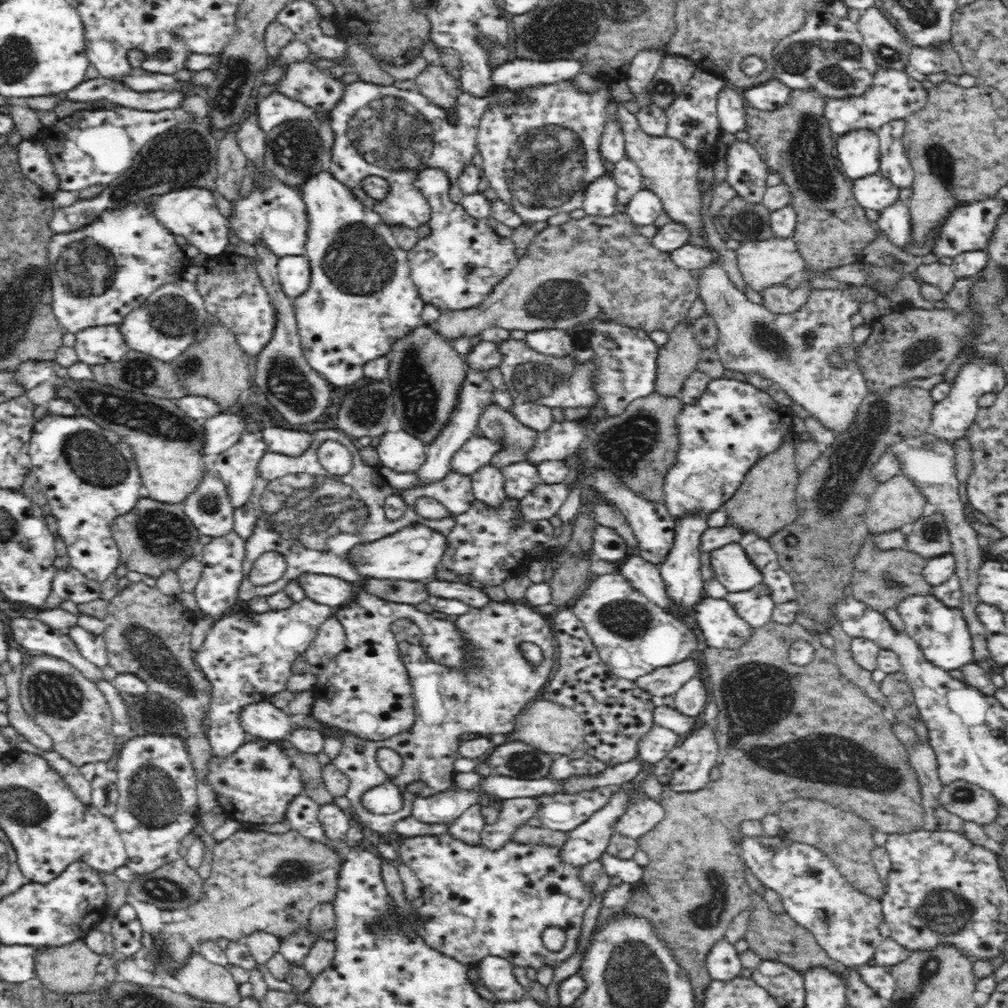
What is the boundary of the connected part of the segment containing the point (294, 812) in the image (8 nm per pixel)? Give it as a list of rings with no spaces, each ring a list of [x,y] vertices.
[[[306,795],[298,796],[288,807],[287,820],[292,829],[314,842],[320,842],[330,847],[332,840],[324,832],[318,816],[319,804]]]

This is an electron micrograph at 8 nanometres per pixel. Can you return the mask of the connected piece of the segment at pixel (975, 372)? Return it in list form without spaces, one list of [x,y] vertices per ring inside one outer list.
[[[970,359],[958,372],[954,382],[951,384],[950,394],[934,403],[932,409],[932,420],[928,431],[939,437],[939,440],[955,441],[966,435],[967,430],[972,426],[980,409],[977,403],[981,394],[987,392],[999,393],[1006,385],[1006,371],[986,359]]]

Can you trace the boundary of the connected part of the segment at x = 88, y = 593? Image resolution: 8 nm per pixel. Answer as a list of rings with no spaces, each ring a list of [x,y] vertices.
[[[68,566],[57,570],[52,580],[52,594],[48,596],[46,605],[50,609],[58,608],[58,604],[71,600],[76,604],[98,600],[102,590],[101,582],[88,578],[78,569]]]

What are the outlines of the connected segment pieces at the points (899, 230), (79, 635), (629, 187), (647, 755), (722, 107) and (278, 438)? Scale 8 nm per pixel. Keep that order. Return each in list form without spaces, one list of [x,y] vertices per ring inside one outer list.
[[[898,199],[894,204],[883,208],[879,212],[877,223],[880,232],[884,232],[892,244],[901,247],[909,241],[911,222],[906,201]]]
[[[78,624],[70,626],[65,632],[88,662],[94,663],[100,668],[107,664],[107,648],[103,635],[92,633]]]
[[[628,158],[610,164],[610,166],[610,176],[618,185],[618,201],[620,201],[620,204],[627,205],[633,194],[643,188],[640,169],[635,162]]]
[[[660,726],[654,727],[648,736],[640,743],[638,756],[649,765],[657,764],[664,758],[669,757],[668,754],[672,752],[672,748],[678,742],[679,736],[674,732]]]
[[[733,87],[724,88],[718,98],[717,113],[720,126],[730,134],[747,132],[746,100],[741,91]]]
[[[276,426],[264,428],[262,438],[267,445],[267,450],[296,456],[302,454],[310,446],[312,434]]]

